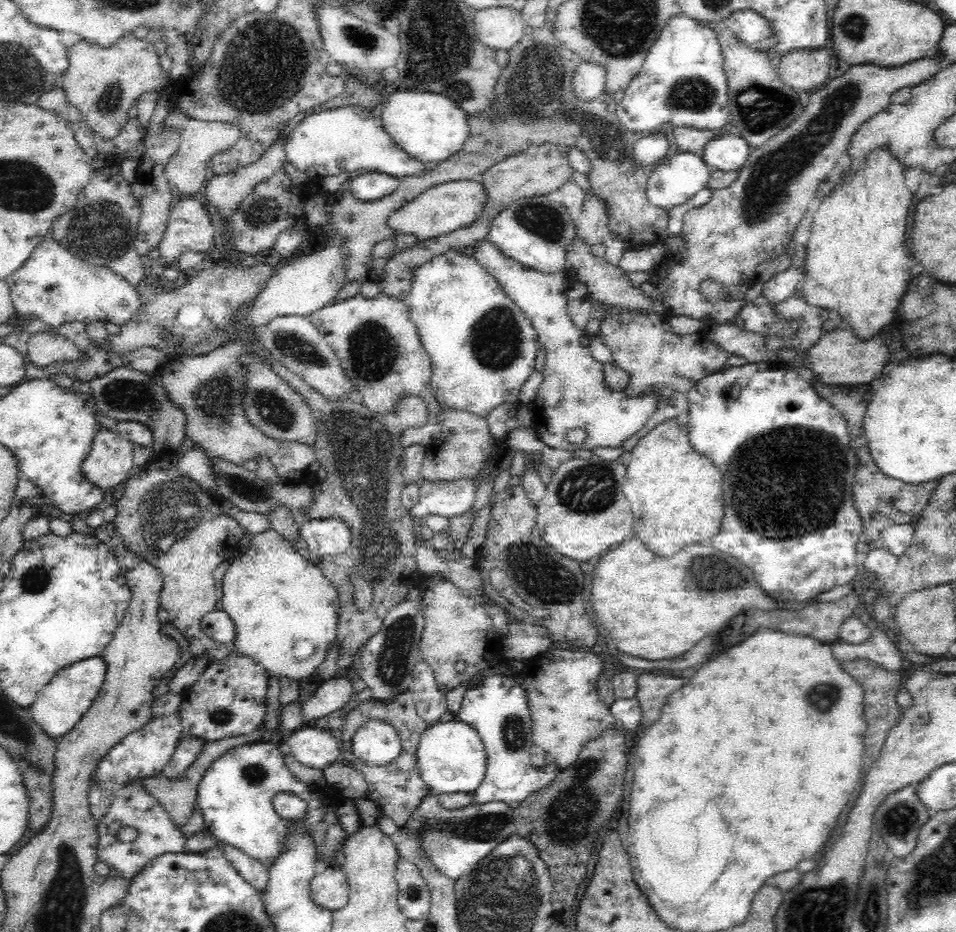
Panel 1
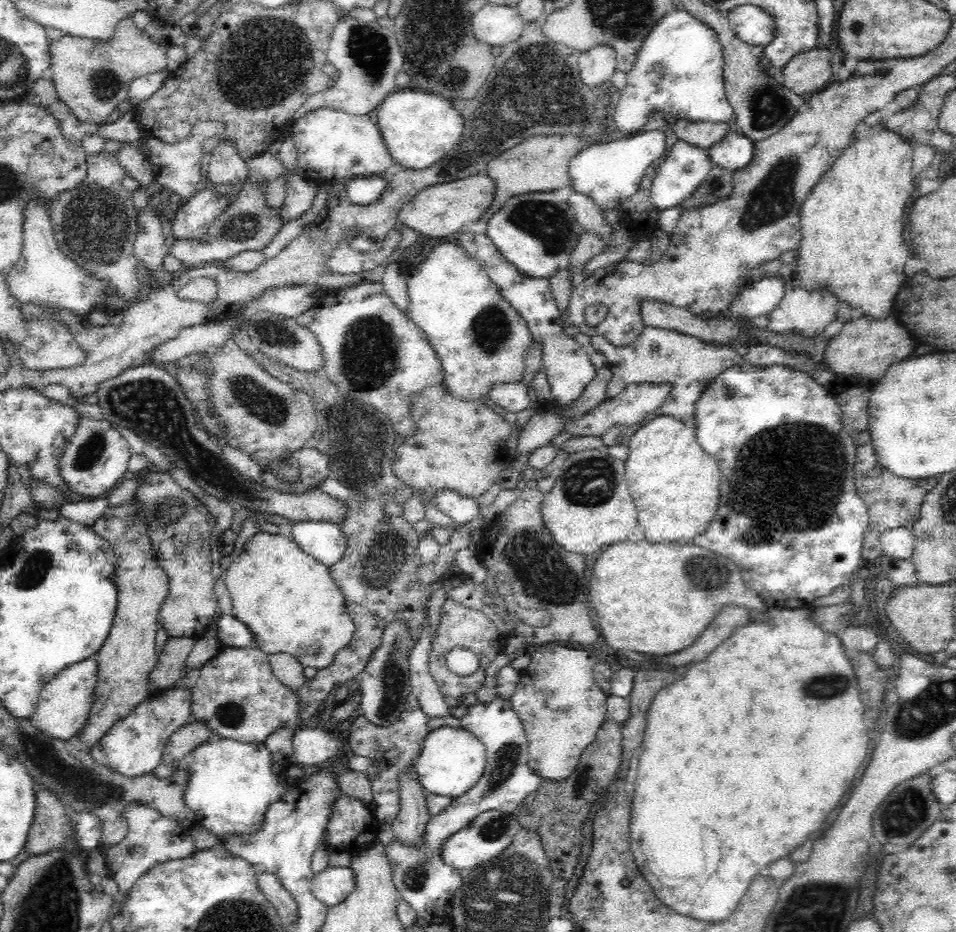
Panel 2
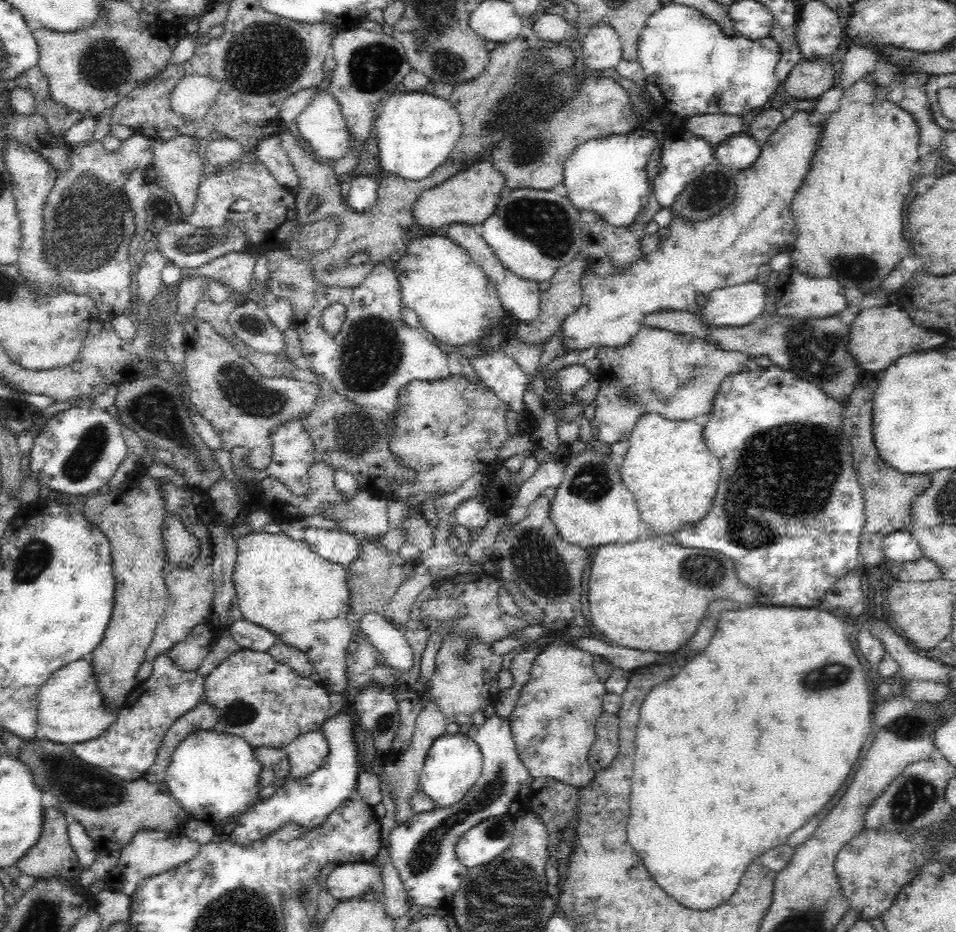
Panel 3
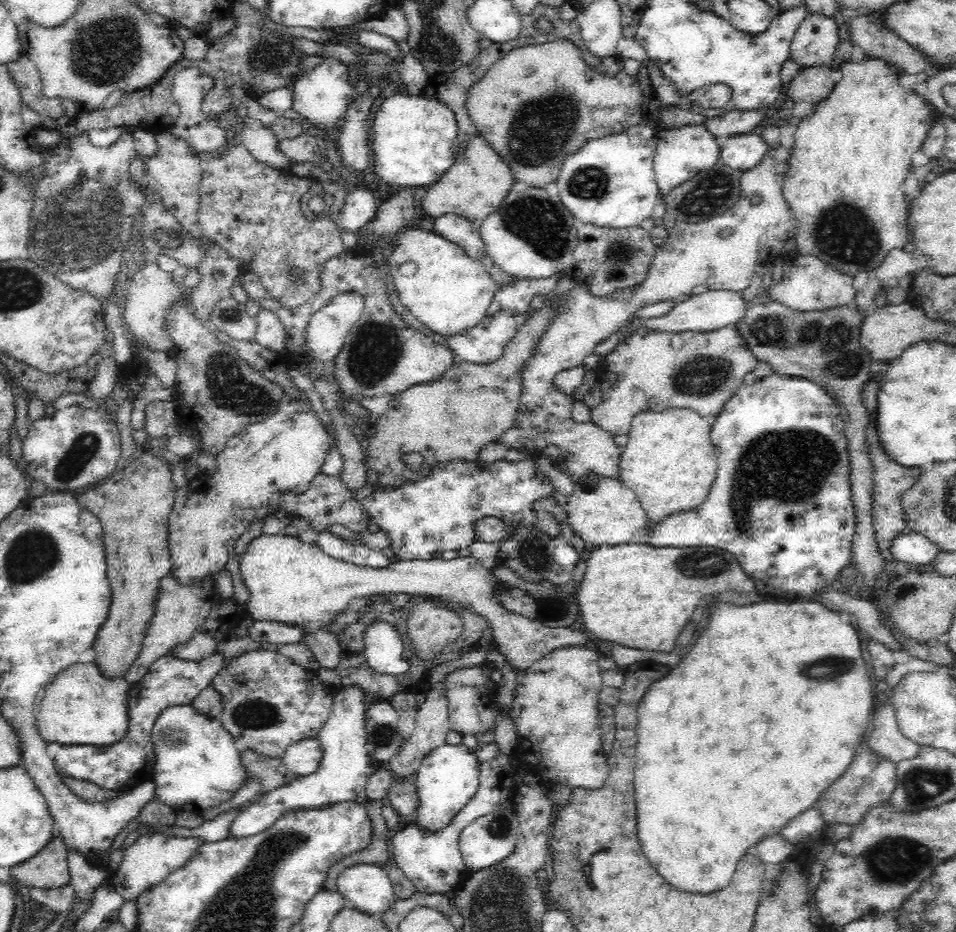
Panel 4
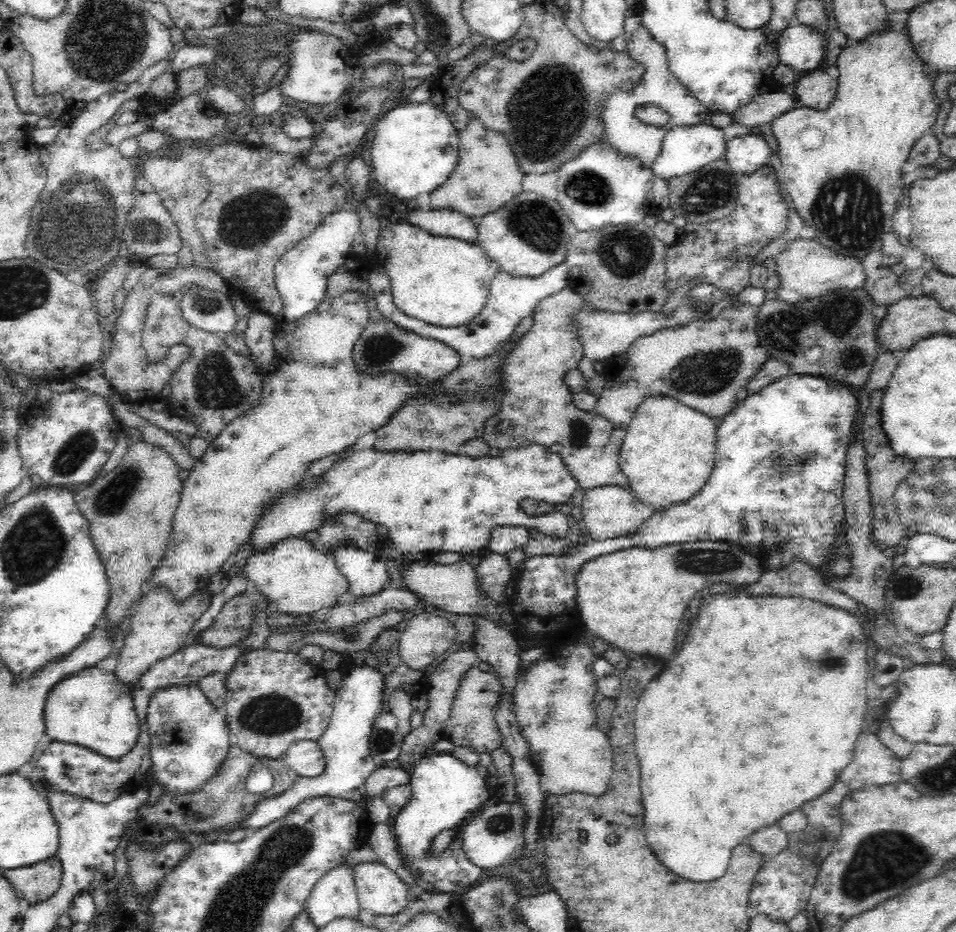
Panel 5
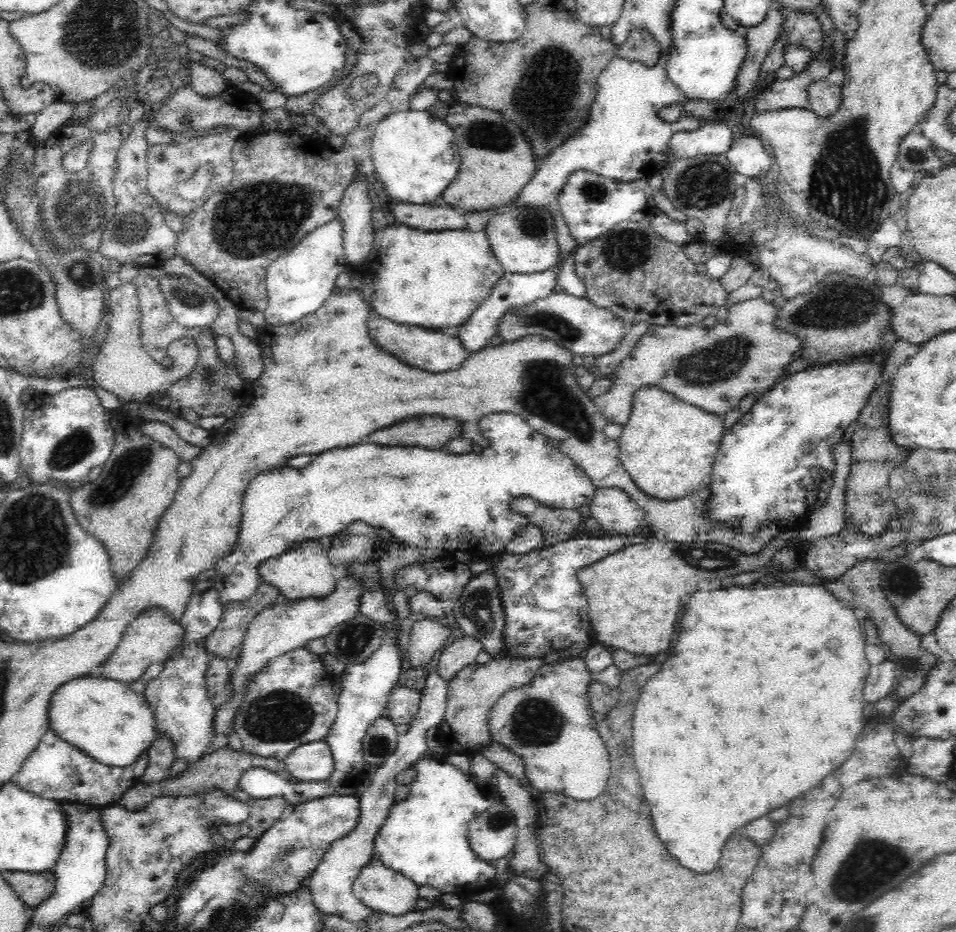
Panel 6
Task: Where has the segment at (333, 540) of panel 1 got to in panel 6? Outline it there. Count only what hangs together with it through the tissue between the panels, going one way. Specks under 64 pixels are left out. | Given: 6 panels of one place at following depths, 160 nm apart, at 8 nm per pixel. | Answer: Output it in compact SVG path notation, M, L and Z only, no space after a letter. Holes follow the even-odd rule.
M374 563L354 564L348 575L365 576L363 578L366 591L361 601L360 614L366 616L372 623L380 626L384 634L380 639L378 648L371 652L366 662L346 666L343 674L339 677L341 692L337 697L339 704L333 728L325 739L332 749L334 757L334 772L325 781L299 781L296 784L288 782L285 778L278 776L269 770L256 767L246 770L240 778L239 787L249 794L253 799L284 798L292 806L306 804L308 800L322 798L324 796L356 795L360 794L360 786L367 777L368 765L364 762L362 752L362 740L371 724L386 715L388 699L392 689L396 686L402 674L402 656L400 647L396 644L399 626L399 616L396 609L388 604L388 598L384 597L382 591L376 590L376 578L380 578L378 565Z

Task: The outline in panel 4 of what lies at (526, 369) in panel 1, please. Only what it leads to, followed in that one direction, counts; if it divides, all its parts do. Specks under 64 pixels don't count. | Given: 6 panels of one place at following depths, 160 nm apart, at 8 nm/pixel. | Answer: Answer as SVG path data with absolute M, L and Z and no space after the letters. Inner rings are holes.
M433 230L402 232L398 241L386 249L385 259L388 273L393 277L393 283L402 306L406 310L410 310L414 314L414 318L438 334L453 335L472 328L487 313L487 308L496 292L496 281L487 269L478 261L473 260L459 245L446 240ZM404 264L414 264L416 272L410 276L402 274L400 268Z

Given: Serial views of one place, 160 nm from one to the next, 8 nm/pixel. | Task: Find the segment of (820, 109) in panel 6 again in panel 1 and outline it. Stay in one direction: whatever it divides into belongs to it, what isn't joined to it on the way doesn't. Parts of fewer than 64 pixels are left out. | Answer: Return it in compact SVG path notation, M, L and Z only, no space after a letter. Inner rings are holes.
M825 47L794 49L781 55L775 67L776 74L784 84L797 89L799 93L815 91L826 82L833 56Z

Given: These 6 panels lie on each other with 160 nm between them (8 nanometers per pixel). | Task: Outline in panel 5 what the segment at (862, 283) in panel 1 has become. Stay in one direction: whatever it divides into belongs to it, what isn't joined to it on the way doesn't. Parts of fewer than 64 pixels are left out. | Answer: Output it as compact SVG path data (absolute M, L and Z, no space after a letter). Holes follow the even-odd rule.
M886 23L883 27L872 31L859 41L855 43L850 42L848 46L842 50L836 64L839 70L839 86L834 102L830 104L828 110L814 110L797 105L790 109L789 112L778 116L775 120L770 122L770 130L772 130L774 138L776 138L776 143L778 142L778 150L776 151L782 163L780 182L782 182L785 191L790 194L796 212L808 226L812 226L812 228L816 230L816 241L828 245L834 252L843 253L845 256L852 256L862 260L862 258L870 252L881 251L883 236L889 235L890 232L892 232L892 219L896 212L896 202L898 202L896 198L900 198L900 188L902 188L903 183L901 168L909 158L912 146L918 142L918 138L920 138L924 132L931 130L939 114L940 100L934 92L932 78L928 78L927 74L924 74L924 63L925 62L918 57L915 48L912 46L907 23L900 25ZM808 126L811 128L812 126L814 126L814 128L820 128L820 130L824 132L824 143L820 148L816 148L816 150L804 149L804 146L800 143L800 138L798 138L800 132L802 132L804 128L808 128Z

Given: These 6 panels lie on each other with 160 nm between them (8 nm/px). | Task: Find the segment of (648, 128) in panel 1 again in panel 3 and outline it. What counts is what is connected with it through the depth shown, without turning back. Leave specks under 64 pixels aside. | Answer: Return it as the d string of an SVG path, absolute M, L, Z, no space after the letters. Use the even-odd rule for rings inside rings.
M662 5L648 17L637 43L636 61L644 71L644 90L658 111L673 113L682 119L701 115L748 117L768 104L768 99L775 94L779 85L775 70L780 60L780 47L774 37L751 41L738 34L738 38L728 38L716 21L686 5Z

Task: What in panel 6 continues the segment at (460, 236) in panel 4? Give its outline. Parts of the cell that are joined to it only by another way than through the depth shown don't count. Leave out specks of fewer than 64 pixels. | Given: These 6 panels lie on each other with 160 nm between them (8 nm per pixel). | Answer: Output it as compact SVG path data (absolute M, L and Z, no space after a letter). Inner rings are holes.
M394 204L391 222L406 225L410 228L430 230L448 230L448 228L466 228L463 211L457 208L446 208L436 204Z

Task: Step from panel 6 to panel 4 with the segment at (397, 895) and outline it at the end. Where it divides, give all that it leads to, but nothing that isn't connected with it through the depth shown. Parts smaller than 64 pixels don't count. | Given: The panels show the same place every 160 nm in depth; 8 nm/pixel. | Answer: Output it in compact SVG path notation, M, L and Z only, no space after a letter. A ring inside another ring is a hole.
M356 864L344 871L336 882L337 889L354 909L376 916L394 906L394 886L386 870L373 864Z

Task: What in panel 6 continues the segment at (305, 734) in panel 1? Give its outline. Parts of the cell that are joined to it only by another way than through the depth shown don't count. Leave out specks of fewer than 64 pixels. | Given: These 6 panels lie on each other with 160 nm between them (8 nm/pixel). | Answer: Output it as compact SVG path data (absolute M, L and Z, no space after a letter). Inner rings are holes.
M325 740L302 744L283 760L299 781L325 781L334 772L332 749Z

